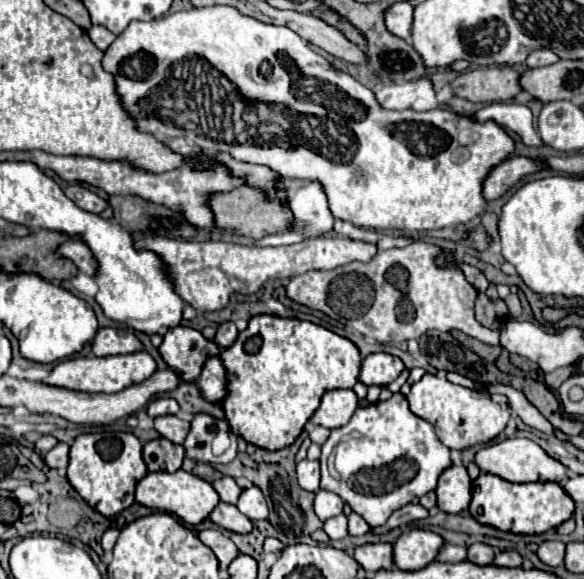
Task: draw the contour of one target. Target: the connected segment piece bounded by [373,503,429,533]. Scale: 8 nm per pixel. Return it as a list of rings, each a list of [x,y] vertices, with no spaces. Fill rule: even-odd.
[[[409,503],[409,505],[401,507],[401,509],[397,509],[397,511],[389,517],[389,521],[387,521],[381,529],[373,529],[373,533],[385,533],[385,531],[389,531],[389,529],[393,529],[393,527],[399,527],[399,525],[409,523],[409,521],[415,521],[415,519],[425,519],[425,517],[429,517],[429,513],[427,513],[425,507]]]

